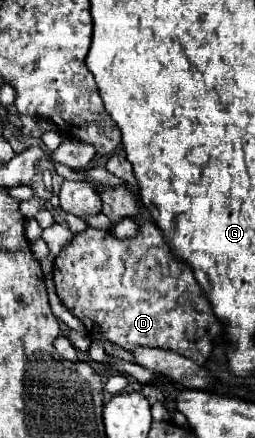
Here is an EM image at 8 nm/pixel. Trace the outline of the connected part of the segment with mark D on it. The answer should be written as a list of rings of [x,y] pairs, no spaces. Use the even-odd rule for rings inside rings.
[[[136,219],[138,235],[130,239],[118,239],[108,229],[88,227],[84,233],[74,235],[68,245],[60,249],[54,259],[54,285],[62,305],[76,315],[86,327],[88,335],[100,333],[106,341],[134,351],[136,347],[160,347],[174,351],[182,357],[202,365],[214,347],[214,337],[222,331],[220,321],[214,317],[210,303],[192,275],[190,265],[174,259],[166,245],[162,231],[150,219]]]

